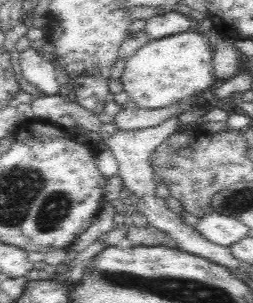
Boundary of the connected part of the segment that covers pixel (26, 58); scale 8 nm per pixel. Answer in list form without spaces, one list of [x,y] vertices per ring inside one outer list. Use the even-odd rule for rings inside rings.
[[[27,49],[20,52],[19,64],[24,78],[38,88],[45,95],[58,95],[60,85],[56,81],[54,66],[49,58],[43,58],[36,53],[35,49]]]

